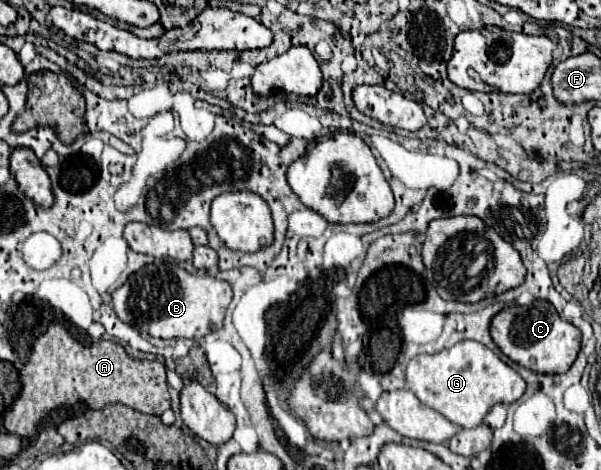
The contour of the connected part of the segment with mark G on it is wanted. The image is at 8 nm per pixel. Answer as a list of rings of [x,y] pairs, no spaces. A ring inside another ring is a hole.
[[[460,341],[436,355],[418,355],[406,367],[408,389],[428,407],[442,413],[458,427],[476,427],[496,403],[514,403],[522,397],[526,383],[486,345]]]

